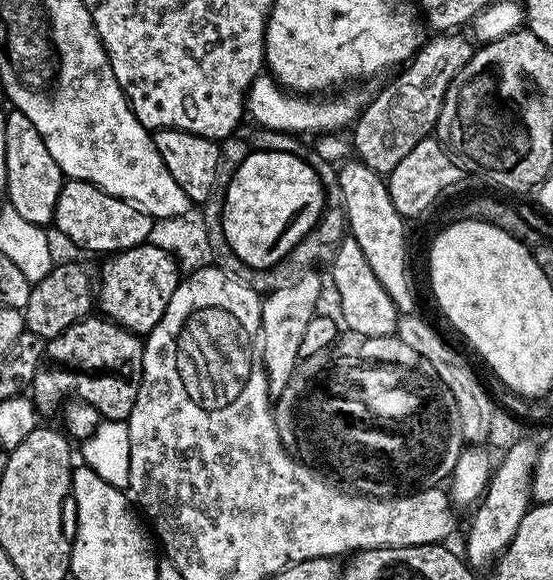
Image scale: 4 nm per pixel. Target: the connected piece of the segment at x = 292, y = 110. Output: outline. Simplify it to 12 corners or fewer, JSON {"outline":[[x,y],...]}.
{"outline":[[262,73],[249,87],[258,127],[340,132],[357,122],[363,98],[306,97]]}

